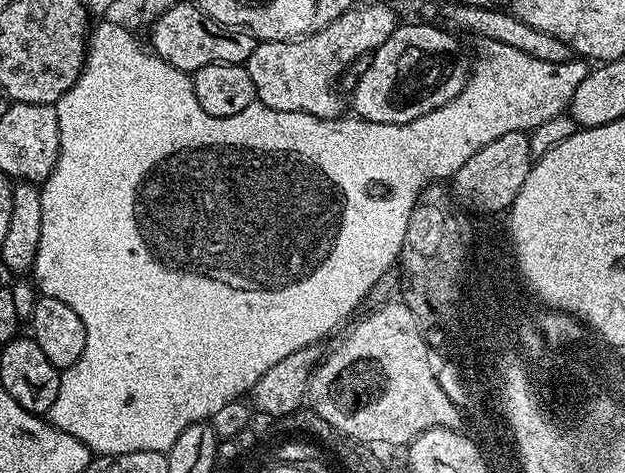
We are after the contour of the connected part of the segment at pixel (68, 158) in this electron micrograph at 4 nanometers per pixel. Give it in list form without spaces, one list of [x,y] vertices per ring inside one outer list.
[[[104,22],[97,30],[95,27],[90,34],[90,41],[84,59],[84,71],[78,76],[76,83],[61,96],[60,101],[55,103],[54,106],[57,126],[55,126],[55,129],[58,131],[58,153],[56,165],[52,167],[52,172],[42,184],[40,191],[40,199],[42,200],[42,240],[38,240],[36,263],[31,268],[36,290],[43,297],[62,300],[62,304],[70,304],[70,308],[74,308],[74,312],[78,312],[78,320],[82,320],[82,328],[86,328],[86,348],[82,348],[82,356],[78,356],[78,360],[74,364],[70,364],[61,373],[60,383],[58,384],[58,396],[54,400],[52,407],[48,409],[47,417],[52,425],[59,428],[62,432],[82,440],[82,444],[86,444],[88,449],[96,456],[100,456],[100,454],[115,456],[118,454],[129,454],[130,452],[167,452],[175,444],[175,441],[178,440],[178,436],[182,435],[184,429],[189,428],[196,422],[208,422],[214,416],[214,412],[218,412],[218,408],[223,408],[226,403],[237,401],[241,396],[247,395],[251,391],[253,384],[267,370],[274,368],[274,364],[278,364],[278,360],[298,352],[304,346],[317,343],[320,340],[318,339],[320,336],[326,335],[339,322],[346,321],[359,306],[360,301],[371,292],[372,285],[383,276],[384,272],[393,263],[395,265],[401,257],[410,214],[415,209],[424,187],[429,183],[435,183],[437,180],[451,179],[456,170],[462,168],[462,164],[466,164],[466,160],[470,160],[470,156],[474,156],[474,152],[478,152],[478,148],[490,144],[490,140],[498,140],[498,136],[506,136],[506,132],[518,132],[519,130],[531,132],[538,124],[546,124],[546,120],[565,113],[569,109],[569,102],[577,91],[579,84],[586,79],[590,71],[587,65],[584,65],[586,67],[572,66],[573,64],[557,65],[554,62],[534,60],[534,56],[526,56],[526,52],[518,52],[518,48],[510,48],[506,44],[498,42],[488,40],[482,46],[484,47],[481,48],[480,55],[474,58],[474,65],[471,67],[468,82],[462,88],[462,92],[458,96],[454,96],[454,100],[450,100],[442,108],[438,108],[434,112],[426,112],[426,116],[418,116],[418,120],[413,122],[407,122],[406,124],[378,124],[377,122],[370,122],[366,126],[363,118],[355,116],[319,118],[318,116],[310,116],[306,112],[282,112],[278,108],[266,108],[257,101],[250,103],[246,108],[242,108],[242,112],[238,112],[234,116],[226,116],[225,118],[210,116],[202,108],[202,104],[198,104],[198,96],[194,96],[194,84],[185,71],[166,64],[166,60],[162,60],[154,52],[149,52],[147,49],[144,51],[140,47],[139,40],[126,27],[119,26],[116,22]]]

